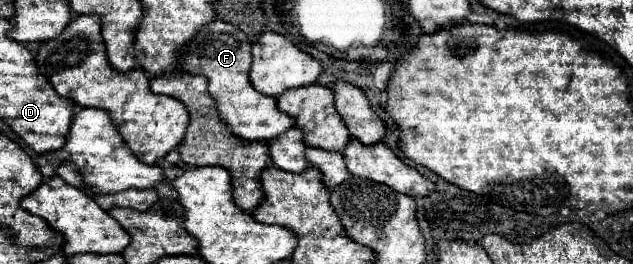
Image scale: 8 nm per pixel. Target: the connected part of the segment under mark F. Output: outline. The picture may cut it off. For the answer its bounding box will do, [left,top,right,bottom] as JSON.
[180,21,296,141]

